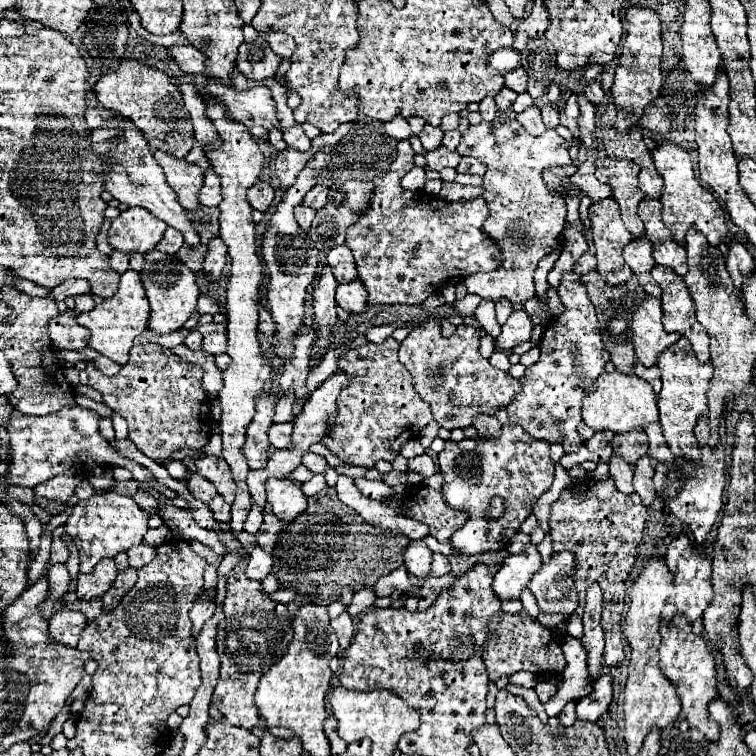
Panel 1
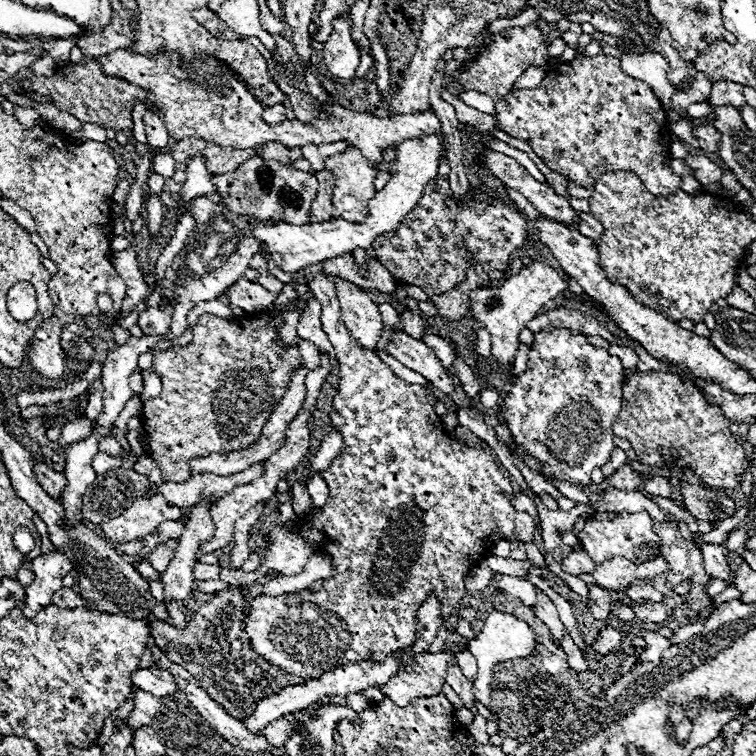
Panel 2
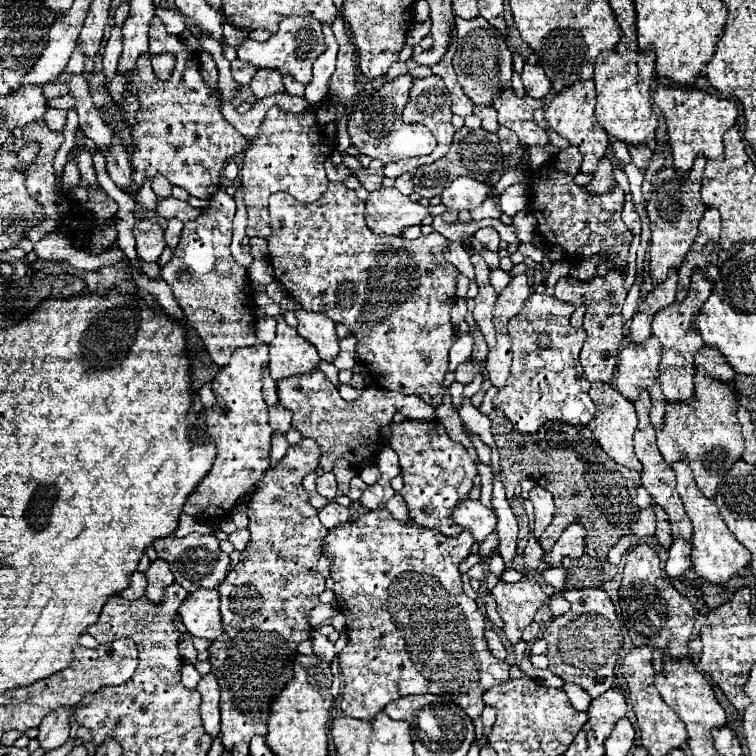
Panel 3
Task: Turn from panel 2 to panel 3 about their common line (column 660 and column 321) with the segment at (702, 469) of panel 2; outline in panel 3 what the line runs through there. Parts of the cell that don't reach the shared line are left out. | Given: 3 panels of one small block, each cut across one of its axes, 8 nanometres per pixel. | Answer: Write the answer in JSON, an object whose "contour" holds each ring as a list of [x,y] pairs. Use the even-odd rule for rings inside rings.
{"contour":[[[320,370],[278,382],[278,398],[280,404],[292,412],[292,428],[296,428],[304,438],[316,440],[324,454],[332,454],[320,456],[320,468],[326,472],[332,472],[338,458],[344,458],[356,472],[368,464],[376,464],[374,456],[378,456],[378,450],[384,446],[382,428],[392,422],[394,412],[402,412],[406,418],[434,420],[434,408],[422,398],[404,396],[378,386],[366,388],[358,400],[346,402],[340,398],[338,388]]]}

